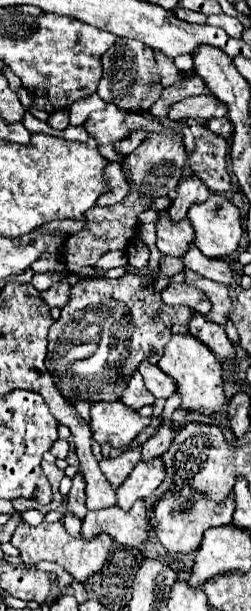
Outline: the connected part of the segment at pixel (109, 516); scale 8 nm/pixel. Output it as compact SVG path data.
M136 501L130 511L122 511L118 507L88 511L82 523L82 537L92 539L100 533L110 535L120 545L136 547L148 539L150 523L146 515L144 501Z

